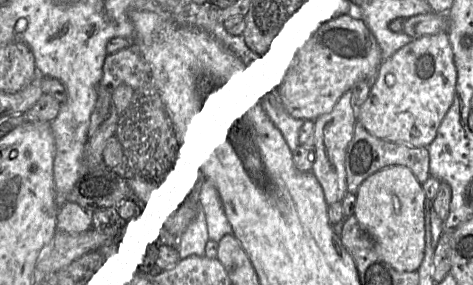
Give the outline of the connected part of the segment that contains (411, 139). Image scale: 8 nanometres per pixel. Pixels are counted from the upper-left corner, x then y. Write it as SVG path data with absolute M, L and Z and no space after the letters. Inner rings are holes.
M447 32L424 35L397 50L381 62L378 76L371 87L368 98L357 110L357 121L374 137L392 143L404 143L413 147L428 147L452 105L457 82L457 69L453 49ZM386 74L395 76L395 84L388 86Z

